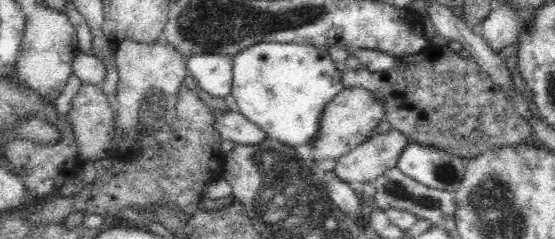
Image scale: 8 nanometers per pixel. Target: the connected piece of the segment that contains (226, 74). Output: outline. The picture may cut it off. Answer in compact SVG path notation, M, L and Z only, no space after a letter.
M192 54L187 61L187 71L197 81L197 90L224 98L231 93L232 61L226 54Z

